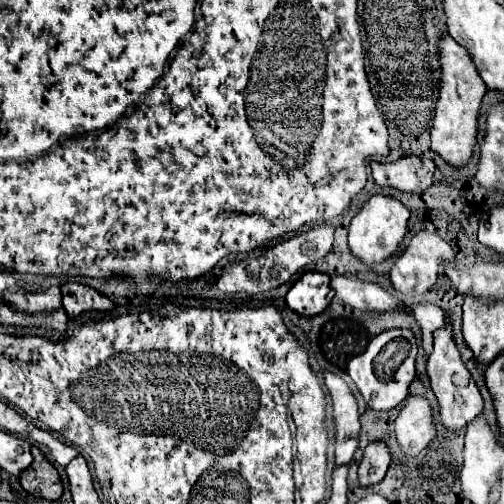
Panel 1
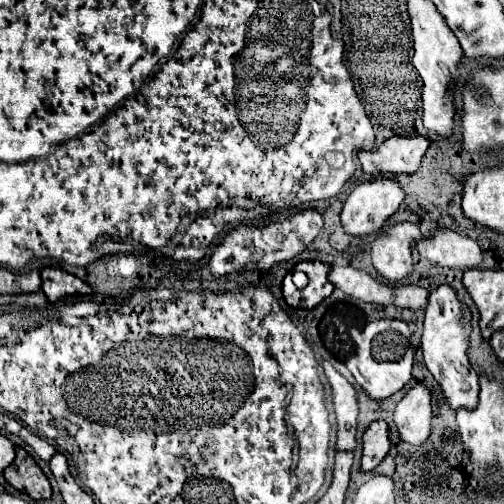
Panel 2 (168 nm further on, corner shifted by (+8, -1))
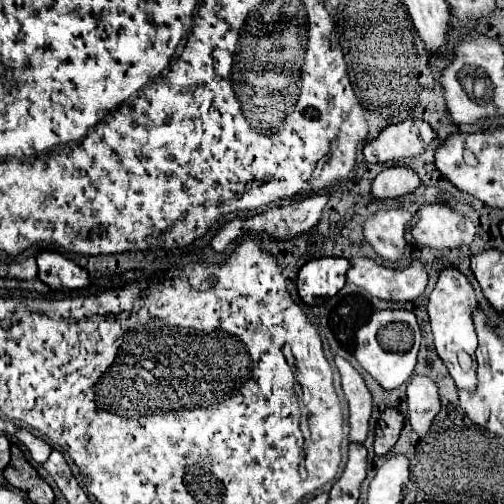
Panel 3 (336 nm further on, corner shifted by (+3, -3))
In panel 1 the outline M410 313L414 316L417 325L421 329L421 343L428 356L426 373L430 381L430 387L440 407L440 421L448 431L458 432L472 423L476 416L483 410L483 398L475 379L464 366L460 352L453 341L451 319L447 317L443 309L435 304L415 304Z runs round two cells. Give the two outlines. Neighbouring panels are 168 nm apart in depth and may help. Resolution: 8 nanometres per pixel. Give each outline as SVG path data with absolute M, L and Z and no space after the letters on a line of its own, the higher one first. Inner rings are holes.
M415 304L411 307L410 313L414 315L413 317L422 331L422 347L426 356L429 356L433 350L433 334L445 327L447 316L443 309L435 304Z
M446 317L446 325L433 334L433 350L428 356L426 373L430 381L430 387L440 407L440 421L448 431L458 432L472 423L476 416L483 410L483 398L475 379L464 366L460 352L453 341L451 319Z

